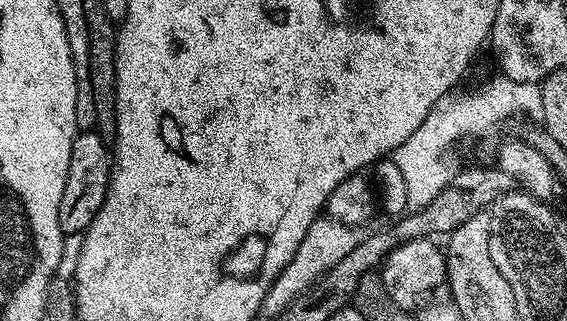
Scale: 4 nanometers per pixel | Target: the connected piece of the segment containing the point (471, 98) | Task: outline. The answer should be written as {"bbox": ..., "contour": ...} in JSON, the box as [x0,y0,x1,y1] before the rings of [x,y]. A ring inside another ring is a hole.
{"bbox":[393,77,542,211],"contour":[[[496,77],[483,83],[479,91],[462,91],[456,89],[444,95],[429,109],[429,117],[421,121],[406,141],[393,152],[397,169],[405,177],[405,190],[409,197],[407,202],[411,211],[419,211],[434,201],[451,183],[456,174],[455,155],[451,150],[462,139],[479,139],[487,135],[498,123],[511,119],[514,115],[542,116],[541,93],[538,83],[521,83],[512,79]]]}

